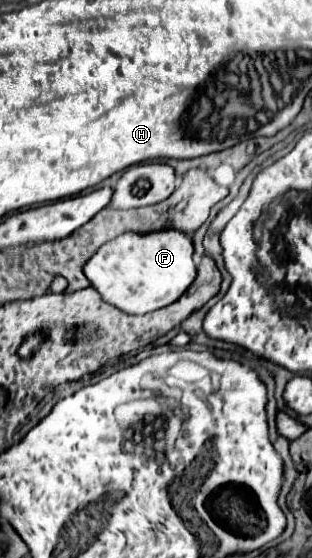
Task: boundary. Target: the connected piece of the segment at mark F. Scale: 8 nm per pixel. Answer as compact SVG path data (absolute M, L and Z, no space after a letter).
M167 229L151 235L127 233L115 237L87 261L83 273L107 303L131 315L145 315L177 301L193 283L197 267L193 263L191 237L181 231Z

